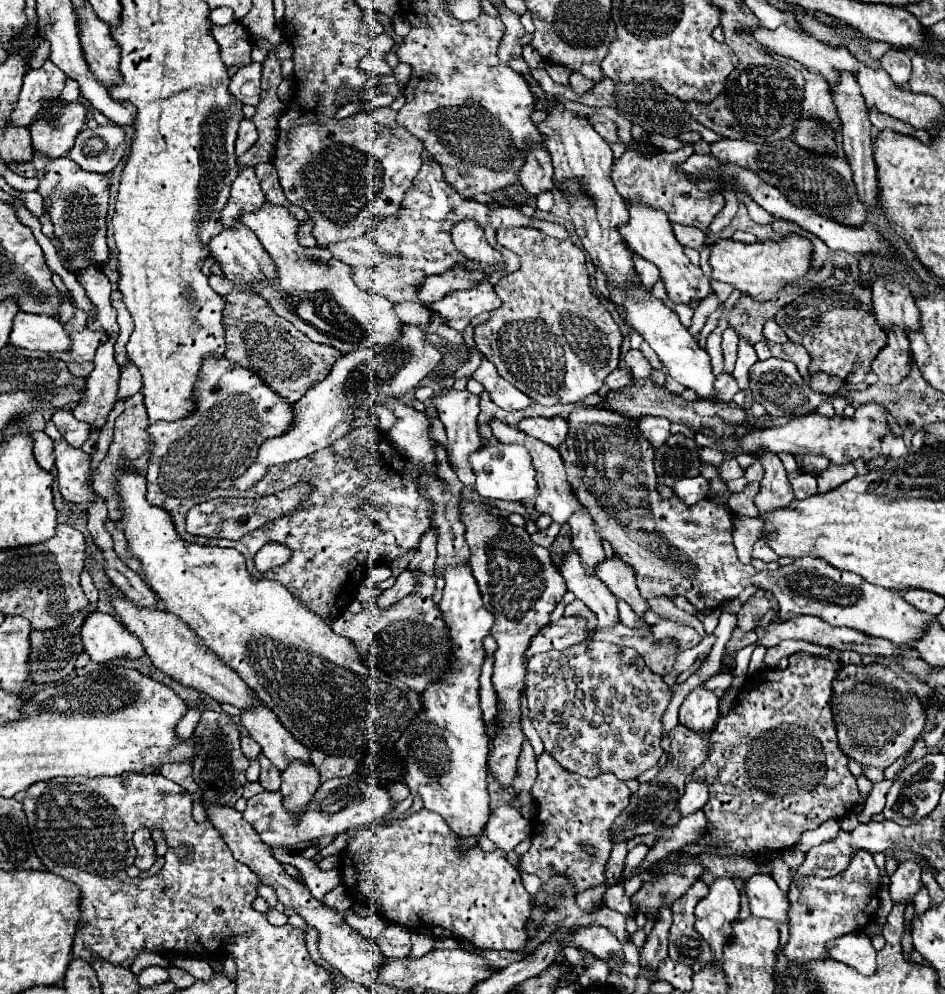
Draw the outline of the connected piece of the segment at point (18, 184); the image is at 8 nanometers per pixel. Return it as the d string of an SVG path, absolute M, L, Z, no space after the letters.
M5 169L3 175L5 175L5 181L7 181L13 189L17 189L17 191L35 191L35 189L37 189L37 179L19 177L19 175L15 175L15 173L9 171L9 169Z

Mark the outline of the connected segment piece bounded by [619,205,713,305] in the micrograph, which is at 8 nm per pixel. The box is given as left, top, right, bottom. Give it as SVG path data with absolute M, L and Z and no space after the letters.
M633 205L629 209L629 217L631 217L629 223L621 225L619 233L623 235L623 239L627 241L631 251L635 251L637 255L641 255L643 259L647 259L649 263L653 263L659 269L659 277L665 283L667 297L673 303L689 305L691 301L701 301L701 299L711 295L711 291L713 291L711 281L703 275L701 267L693 265L689 261L689 257L683 253L683 245L677 243L673 229L671 229L671 223L663 211L643 207L643 205Z

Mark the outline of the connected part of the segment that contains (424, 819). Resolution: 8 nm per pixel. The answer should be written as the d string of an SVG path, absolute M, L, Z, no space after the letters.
M421 809L419 813L393 825L371 825L349 841L341 861L341 877L351 891L351 897L359 903L375 907L379 915L383 915L387 921L393 921L395 925L407 927L415 933L425 933L433 939L465 939L477 949L517 951L525 947L527 935L523 925L531 913L531 895L525 891L519 871L507 861L507 853L501 849L485 853L481 847L475 847L467 853L459 853L457 837L437 813Z

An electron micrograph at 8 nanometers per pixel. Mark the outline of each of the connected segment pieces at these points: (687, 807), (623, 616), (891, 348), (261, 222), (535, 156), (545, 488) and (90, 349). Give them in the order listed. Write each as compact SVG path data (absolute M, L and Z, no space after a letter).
M689 781L687 787L685 787L685 795L679 799L677 803L677 811L681 817L685 815L691 815L699 809L703 809L703 805L707 803L707 783L701 783L701 781Z
M619 601L619 619L621 619L621 623L623 623L625 627L637 629L639 635L649 635L649 627L643 627L645 623L637 619L637 615L625 605L625 601Z
M901 329L885 331L888 341L871 363L871 371L884 384L897 385L911 371L911 353L907 333Z
M265 203L265 207L245 213L241 223L257 235L277 267L277 283L257 283L259 295L279 317L293 323L311 341L325 343L347 353L399 339L401 319L395 315L393 305L377 293L359 289L353 281L353 269L335 259L325 247L301 247L295 235L299 221L293 219L285 207Z
M543 145L531 147L525 163L519 171L519 183L527 195L539 195L543 191L553 191L553 165L549 151Z
M493 421L491 427L493 427L493 435L499 441L503 441L503 443L519 443L525 449L529 449L529 455L533 457L533 467L537 471L537 485L539 485L539 497L535 499L535 511L541 513L541 515L549 515L559 525L567 523L569 515L573 515L581 505L575 499L575 495L573 495L573 491L571 491L571 487L569 487L567 479L565 479L565 467L563 467L559 451L553 449L553 447L549 447L547 443L535 439L535 437L525 435L523 431L515 429L515 427L509 427L509 425L501 423L501 421Z
M81 331L81 333L73 333L73 349L67 353L61 353L59 357L65 363L85 363L85 361L93 361L97 347L101 347L101 343L105 343L107 335L105 331Z

